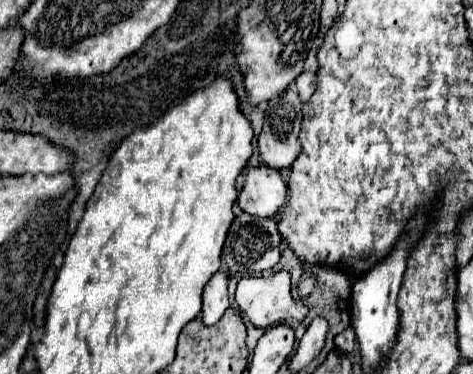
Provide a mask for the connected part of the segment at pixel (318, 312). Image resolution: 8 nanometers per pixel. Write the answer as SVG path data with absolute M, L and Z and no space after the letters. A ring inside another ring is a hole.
M315 265L315 277L317 284L314 292L309 295L309 299L302 299L308 305L313 305L313 309L305 321L297 323L297 337L303 337L305 329L315 317L323 317L329 323L325 341L325 353L329 353L335 347L335 335L351 325L351 281L339 269L329 269L325 265Z

